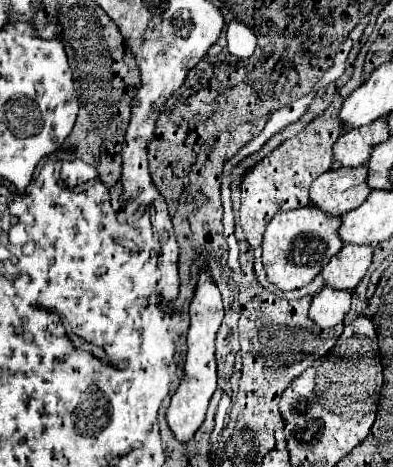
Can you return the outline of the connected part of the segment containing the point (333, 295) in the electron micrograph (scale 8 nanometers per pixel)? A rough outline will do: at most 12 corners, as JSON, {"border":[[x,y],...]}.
{"border":[[324,286],[314,294],[310,320],[336,326],[350,310],[352,294]]}

